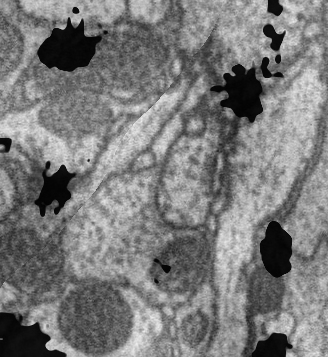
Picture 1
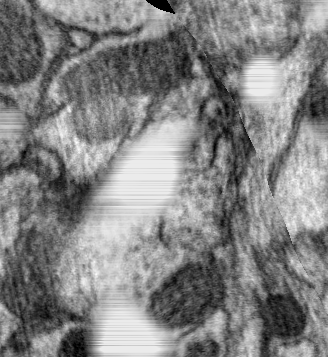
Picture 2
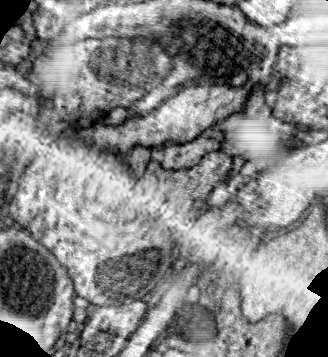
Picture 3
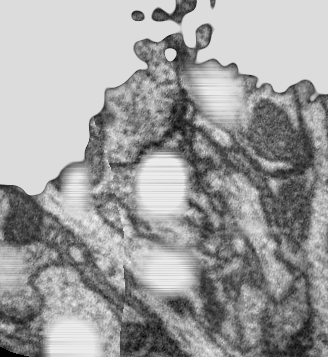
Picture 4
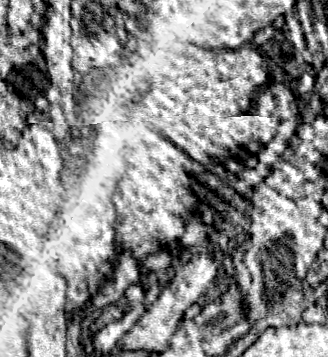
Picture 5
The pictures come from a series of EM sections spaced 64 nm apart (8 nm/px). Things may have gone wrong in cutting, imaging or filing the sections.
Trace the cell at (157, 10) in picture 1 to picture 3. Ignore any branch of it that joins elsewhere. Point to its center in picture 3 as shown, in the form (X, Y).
(267, 9)

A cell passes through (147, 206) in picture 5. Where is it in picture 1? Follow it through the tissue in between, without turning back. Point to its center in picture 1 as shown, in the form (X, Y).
(186, 197)

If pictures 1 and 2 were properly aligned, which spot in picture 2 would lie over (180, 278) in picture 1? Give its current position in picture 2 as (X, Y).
(184, 309)

